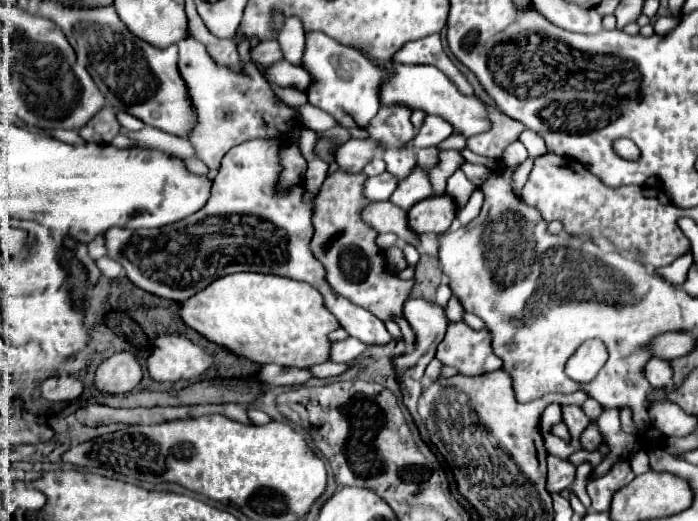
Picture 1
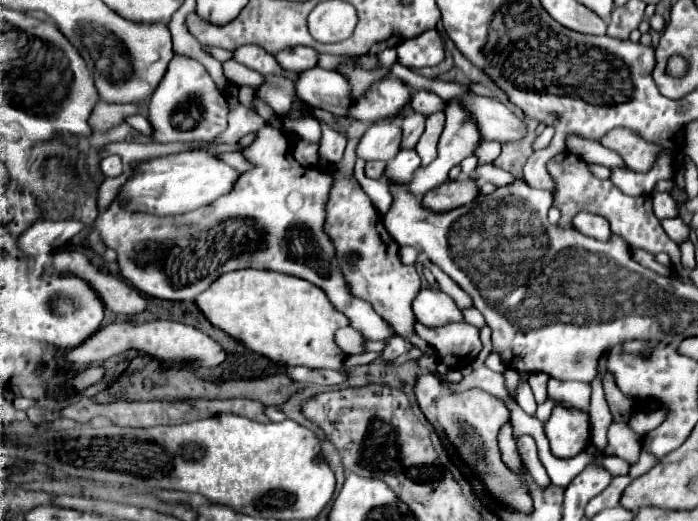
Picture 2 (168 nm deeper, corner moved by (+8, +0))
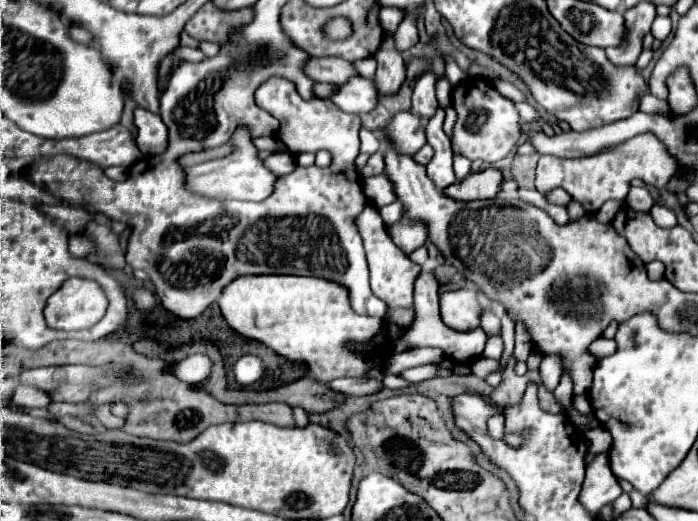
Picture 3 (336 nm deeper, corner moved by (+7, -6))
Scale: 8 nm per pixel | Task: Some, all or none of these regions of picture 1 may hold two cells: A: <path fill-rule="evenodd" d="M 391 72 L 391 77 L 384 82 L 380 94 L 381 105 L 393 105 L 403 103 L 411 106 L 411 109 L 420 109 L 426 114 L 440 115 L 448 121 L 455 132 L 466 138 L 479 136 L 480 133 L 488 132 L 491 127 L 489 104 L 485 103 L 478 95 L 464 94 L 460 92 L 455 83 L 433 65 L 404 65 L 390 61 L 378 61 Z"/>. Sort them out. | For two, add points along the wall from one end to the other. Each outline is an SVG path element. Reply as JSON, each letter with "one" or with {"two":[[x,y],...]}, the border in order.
{"A":"one"}

